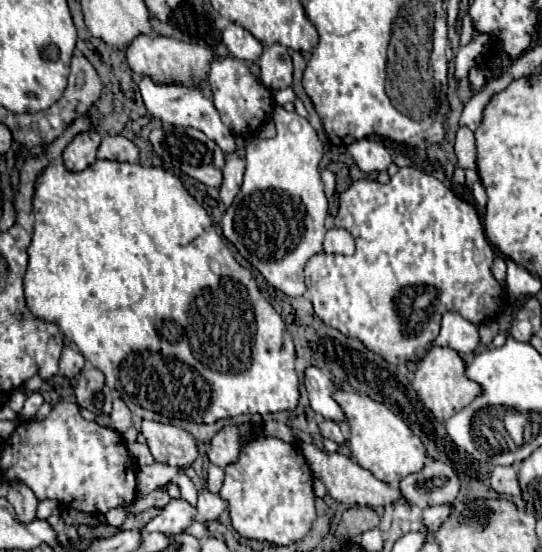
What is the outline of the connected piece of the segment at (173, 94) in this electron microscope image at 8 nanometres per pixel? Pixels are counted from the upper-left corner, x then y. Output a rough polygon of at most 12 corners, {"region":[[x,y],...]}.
{"region":[[142,78],[140,94],[160,122],[202,130],[236,152],[212,98],[200,88]]}

